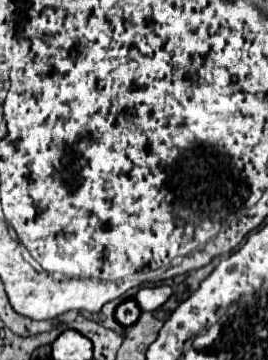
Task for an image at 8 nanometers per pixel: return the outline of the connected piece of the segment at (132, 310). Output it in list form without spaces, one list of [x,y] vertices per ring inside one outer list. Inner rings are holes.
[[[126,300],[116,308],[116,322],[124,328],[132,326],[138,320],[138,316],[140,316],[140,308],[134,300]]]

